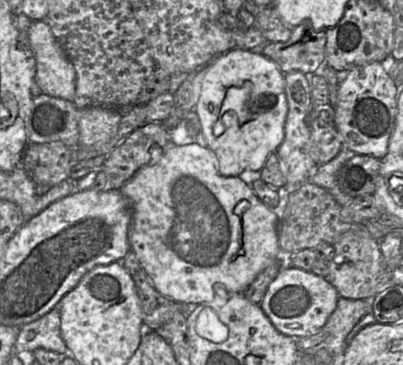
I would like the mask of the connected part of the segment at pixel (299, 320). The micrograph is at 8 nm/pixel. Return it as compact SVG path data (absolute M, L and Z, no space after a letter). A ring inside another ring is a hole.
M282 268L260 304L274 327L290 337L307 337L322 330L337 307L339 294L327 279L299 268Z

